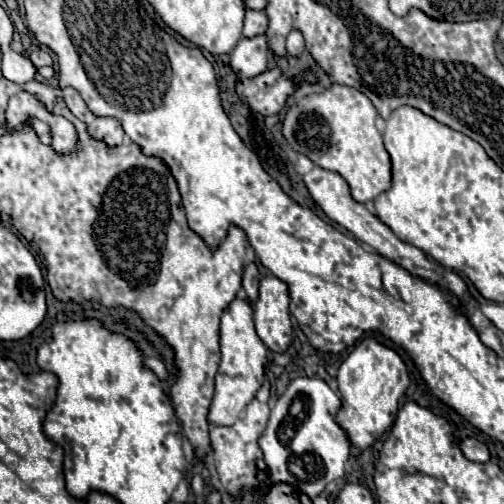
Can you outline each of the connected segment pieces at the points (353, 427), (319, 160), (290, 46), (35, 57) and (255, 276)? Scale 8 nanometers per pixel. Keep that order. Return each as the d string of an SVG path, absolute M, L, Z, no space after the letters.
M363 338L339 366L337 382L343 406L335 420L349 434L353 450L361 452L369 448L377 440L377 436L381 436L393 424L399 408L399 398L403 396L411 380L403 358L395 350L387 348L375 338Z
M333 84L301 98L289 108L283 120L283 136L293 150L305 154L317 166L341 174L351 188L353 200L365 204L391 186L391 158L383 146L375 120L377 110L363 92Z
M291 30L287 36L287 52L291 56L299 56L305 50L305 42L303 42L303 34L299 30Z
M33 50L31 54L29 54L29 58L33 60L33 64L37 66L37 68L41 68L41 66L53 66L53 60L51 60L51 56L45 52L45 50Z
M251 262L243 274L243 290L251 304L257 300L257 288L259 288L259 270L257 270L257 264Z

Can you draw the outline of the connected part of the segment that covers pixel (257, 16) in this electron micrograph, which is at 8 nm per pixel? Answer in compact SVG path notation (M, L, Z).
M247 10L245 14L245 28L243 28L243 36L251 38L257 34L265 34L267 30L267 14L265 12L257 12L257 10Z

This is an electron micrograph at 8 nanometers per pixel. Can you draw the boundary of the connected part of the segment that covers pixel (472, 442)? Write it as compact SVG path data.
M465 438L461 440L461 450L471 462L489 462L489 450L483 442L477 438Z

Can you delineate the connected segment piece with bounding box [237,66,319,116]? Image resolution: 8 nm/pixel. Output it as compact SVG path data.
M277 66L253 80L243 80L243 82L239 80L237 94L253 112L269 116L269 114L279 114L287 98L293 94L293 90L303 84L319 84L315 70L307 68L295 76L287 76Z

